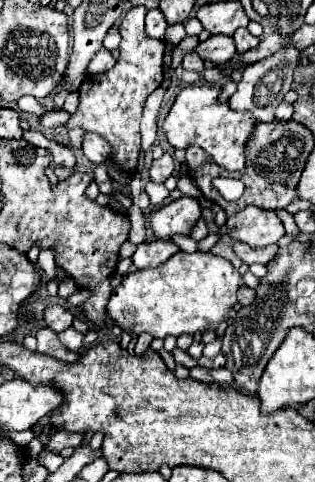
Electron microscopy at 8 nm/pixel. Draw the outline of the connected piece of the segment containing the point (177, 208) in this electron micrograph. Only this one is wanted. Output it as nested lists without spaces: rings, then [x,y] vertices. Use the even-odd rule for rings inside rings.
[[[181,197],[171,201],[169,205],[153,211],[149,215],[149,223],[153,227],[155,237],[171,239],[173,235],[191,235],[191,229],[201,219],[199,201],[193,197]]]

